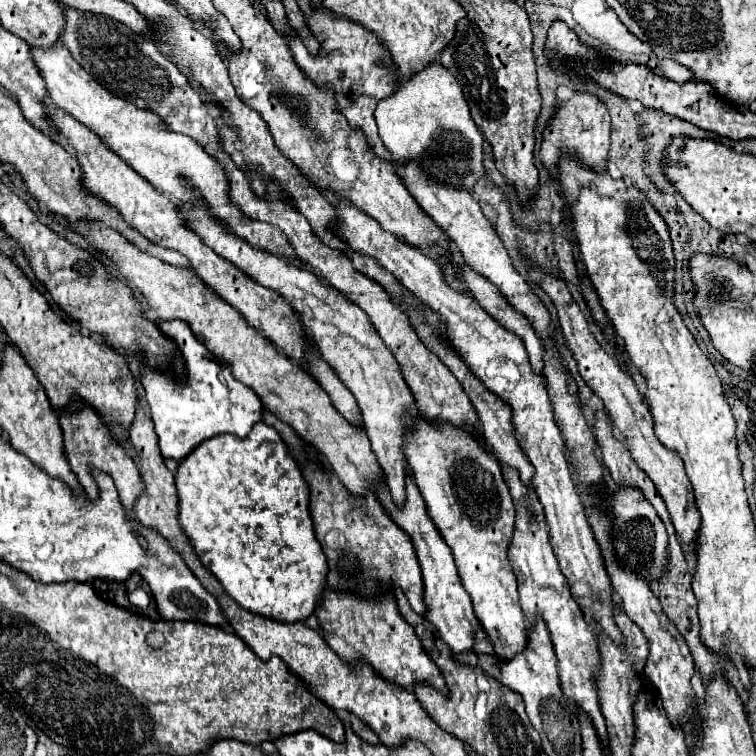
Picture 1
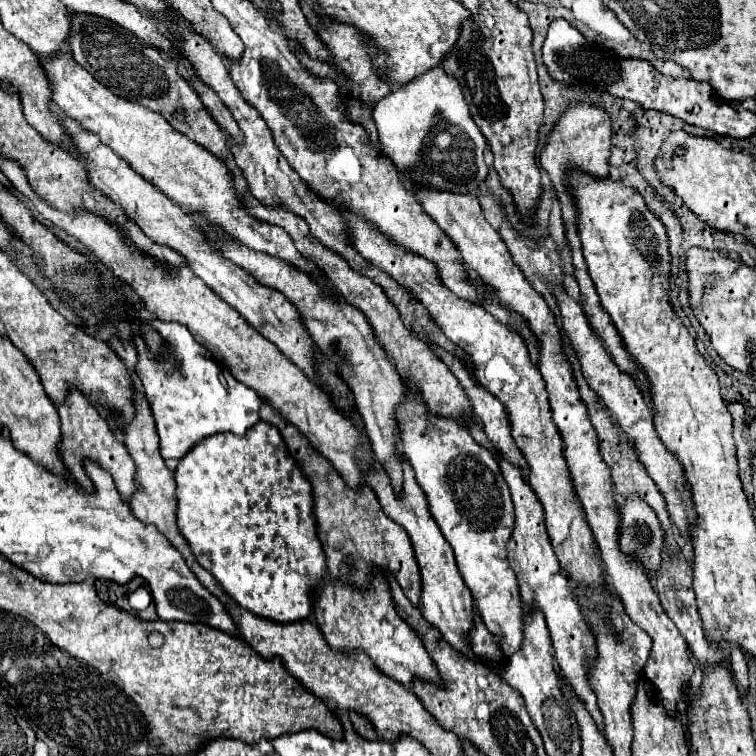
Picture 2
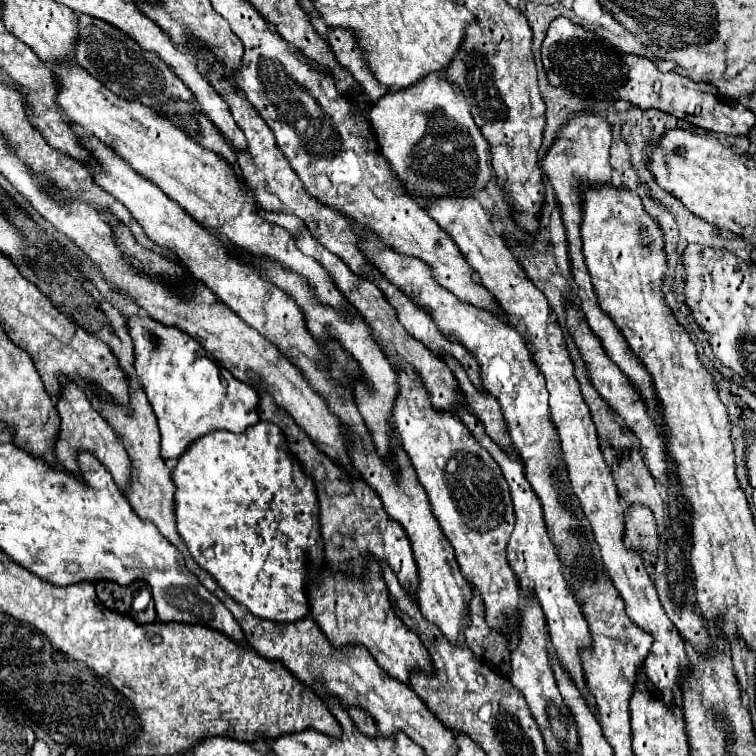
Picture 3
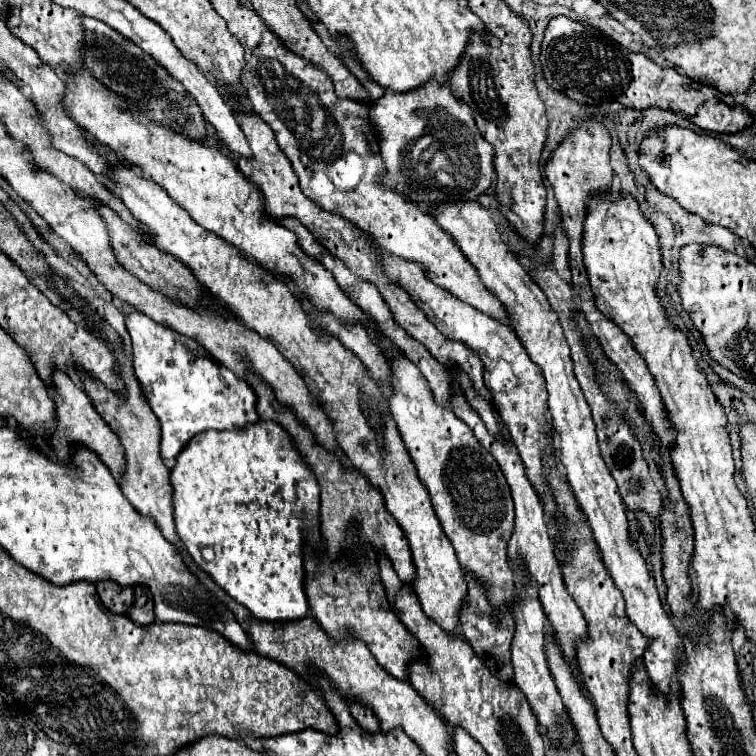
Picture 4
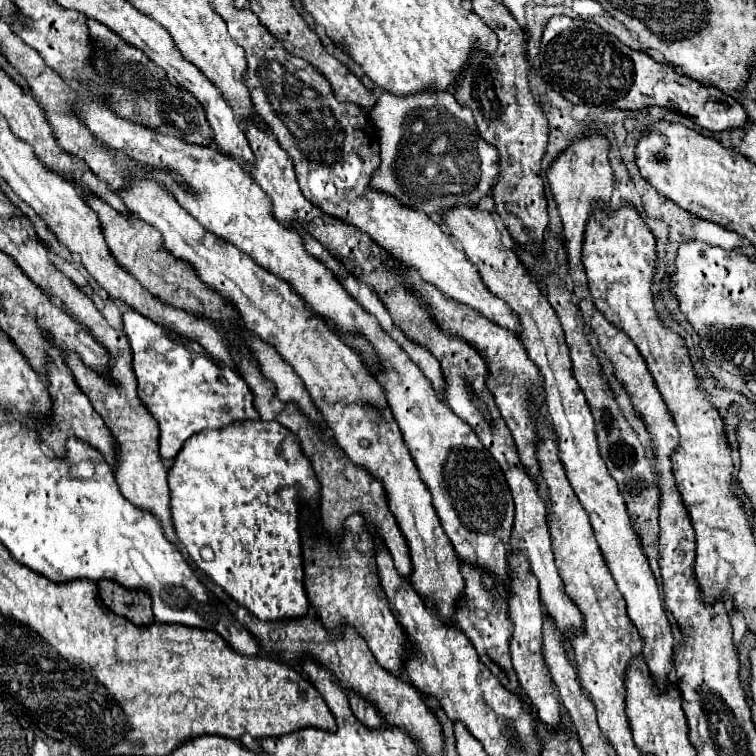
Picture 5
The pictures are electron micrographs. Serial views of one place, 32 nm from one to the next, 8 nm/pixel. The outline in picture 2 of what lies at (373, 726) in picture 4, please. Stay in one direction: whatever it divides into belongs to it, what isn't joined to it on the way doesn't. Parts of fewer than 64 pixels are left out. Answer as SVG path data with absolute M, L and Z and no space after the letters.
M350 712L350 722L352 722L354 730L356 730L356 732L358 732L362 738L366 738L366 740L370 740L370 742L378 740L378 736L376 736L376 732L374 732L372 724L370 724L366 718L360 718L360 714Z

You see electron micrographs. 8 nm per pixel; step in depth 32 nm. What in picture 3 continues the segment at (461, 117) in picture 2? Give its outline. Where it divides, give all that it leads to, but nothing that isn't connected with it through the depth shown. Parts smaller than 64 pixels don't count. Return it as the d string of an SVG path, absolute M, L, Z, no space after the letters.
M442 72L440 76L424 76L420 84L412 84L412 88L404 88L404 92L390 90L372 106L370 122L376 128L382 156L390 162L394 174L412 196L472 196L474 192L480 192L492 176L486 160L490 146L474 124L464 96L460 96L460 90Z

